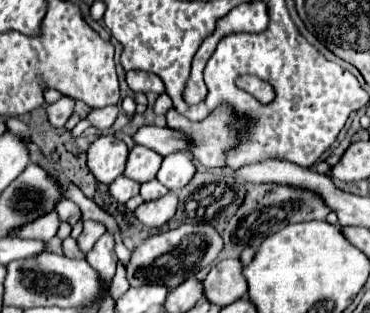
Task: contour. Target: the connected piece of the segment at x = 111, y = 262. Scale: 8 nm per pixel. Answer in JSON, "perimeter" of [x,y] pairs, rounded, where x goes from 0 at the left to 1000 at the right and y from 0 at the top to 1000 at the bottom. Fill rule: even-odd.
{"perimeter":[[[284,744],[257,776],[257,789],[230,815],[230,827],[251,859],[262,859],[273,898],[284,898],[284,936],[289,936],[300,917],[300,891],[311,879],[311,847],[316,847],[316,815],[305,802],[305,751]]]}

